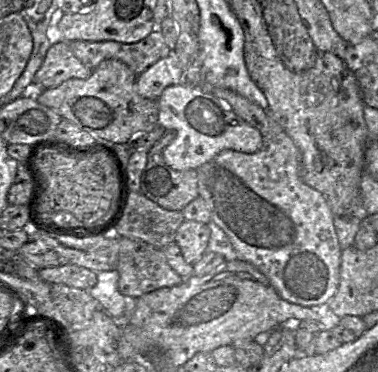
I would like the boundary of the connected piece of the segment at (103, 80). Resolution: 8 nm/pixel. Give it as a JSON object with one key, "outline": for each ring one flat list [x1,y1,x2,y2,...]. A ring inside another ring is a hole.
{"outline":[[104,60,85,79,70,79,57,87,42,90,36,101,54,110,61,118,95,139,111,144,131,142,139,134,158,126,157,100,146,99,135,91,137,75,118,60]]}

